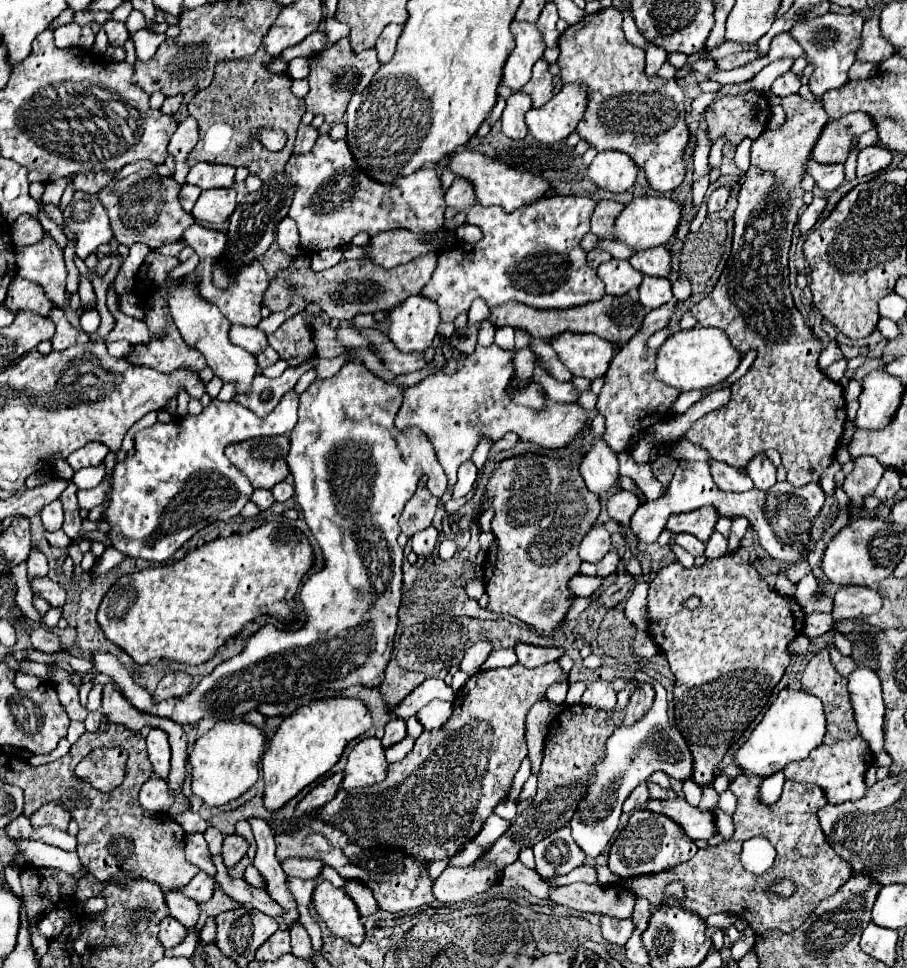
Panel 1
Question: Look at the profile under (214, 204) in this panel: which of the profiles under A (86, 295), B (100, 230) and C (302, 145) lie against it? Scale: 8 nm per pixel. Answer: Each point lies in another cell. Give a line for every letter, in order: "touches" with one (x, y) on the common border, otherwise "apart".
A: apart
B: apart
C: apart

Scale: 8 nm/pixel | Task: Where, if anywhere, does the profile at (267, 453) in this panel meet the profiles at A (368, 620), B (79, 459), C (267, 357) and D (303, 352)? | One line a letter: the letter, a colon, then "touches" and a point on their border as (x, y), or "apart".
A: touches (288, 454)
B: apart
C: apart
D: apart

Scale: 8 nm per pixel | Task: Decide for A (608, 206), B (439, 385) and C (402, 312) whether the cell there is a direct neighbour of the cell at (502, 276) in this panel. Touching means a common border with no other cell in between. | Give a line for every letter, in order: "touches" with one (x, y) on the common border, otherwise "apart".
A: touches (591, 216)
B: apart
C: touches (434, 303)

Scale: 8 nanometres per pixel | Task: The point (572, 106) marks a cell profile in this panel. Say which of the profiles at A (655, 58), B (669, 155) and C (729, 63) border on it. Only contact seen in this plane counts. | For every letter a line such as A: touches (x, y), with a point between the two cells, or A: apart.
A: apart
B: touches (588, 98)
C: apart

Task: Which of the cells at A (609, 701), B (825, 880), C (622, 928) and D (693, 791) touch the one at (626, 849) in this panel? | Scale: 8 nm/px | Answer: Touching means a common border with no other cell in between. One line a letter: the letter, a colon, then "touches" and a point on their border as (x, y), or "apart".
A: apart
B: touches (661, 871)
C: apart
D: apart

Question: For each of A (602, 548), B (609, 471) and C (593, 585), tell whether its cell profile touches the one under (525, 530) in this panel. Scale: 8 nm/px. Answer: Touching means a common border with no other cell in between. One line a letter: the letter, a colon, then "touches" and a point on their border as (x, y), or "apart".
A: touches (580, 544)
B: touches (584, 480)
C: touches (568, 585)

